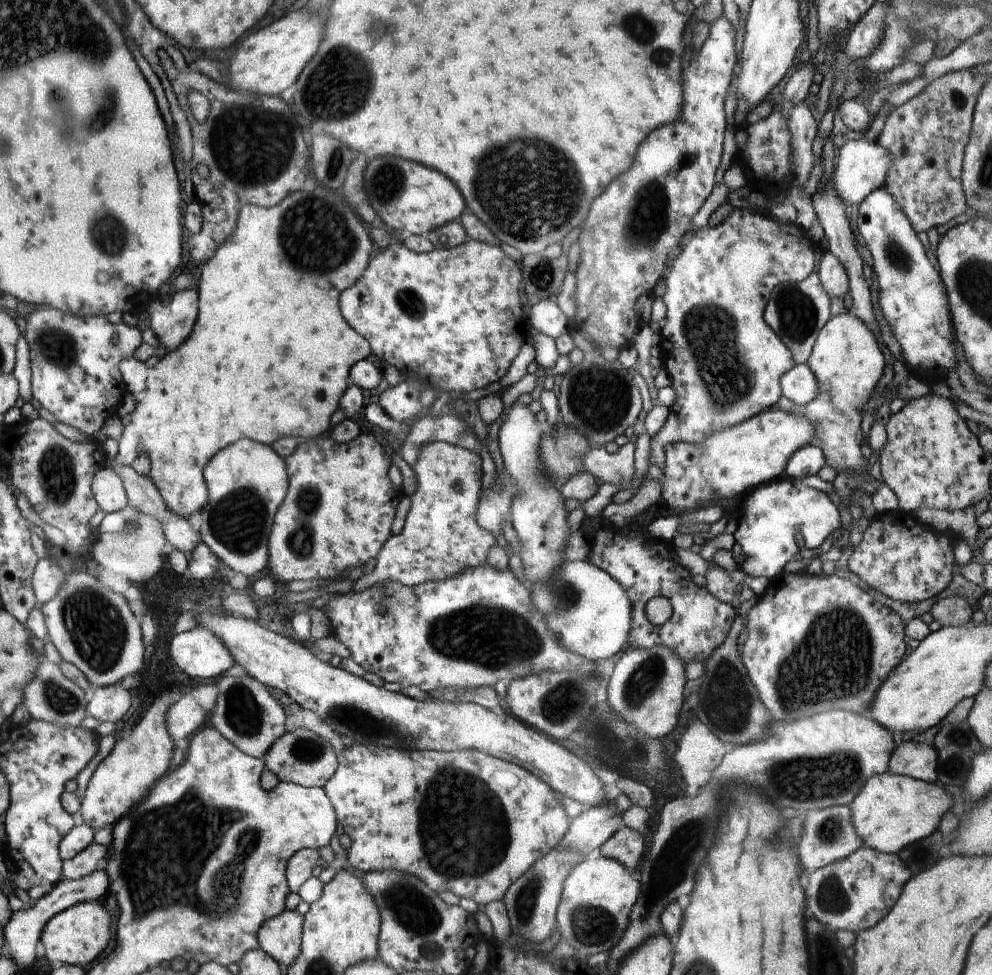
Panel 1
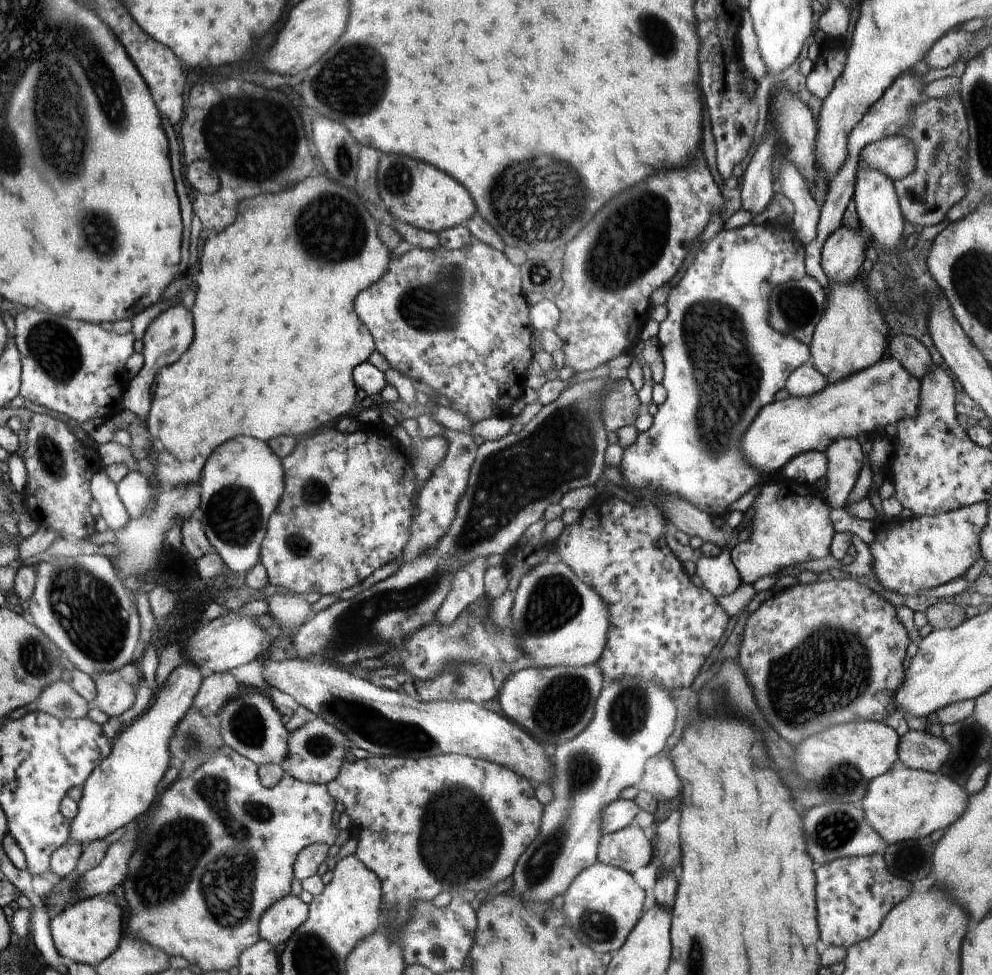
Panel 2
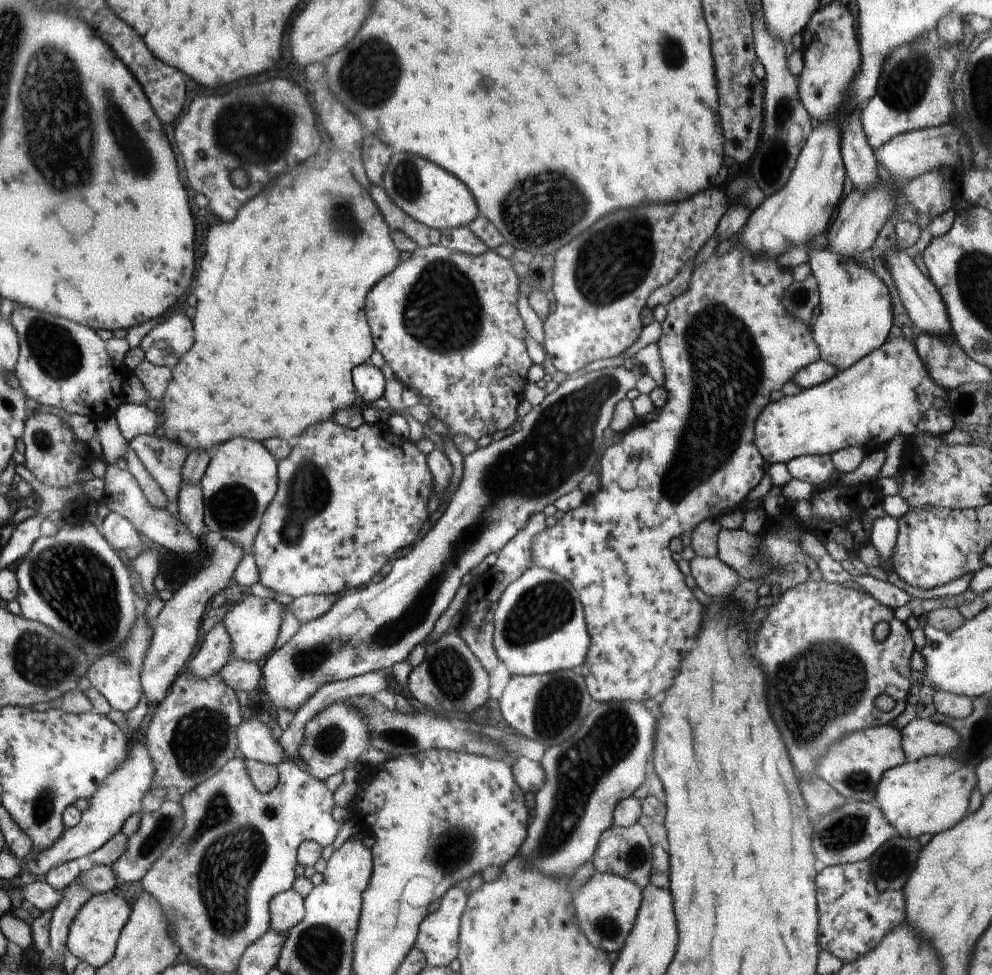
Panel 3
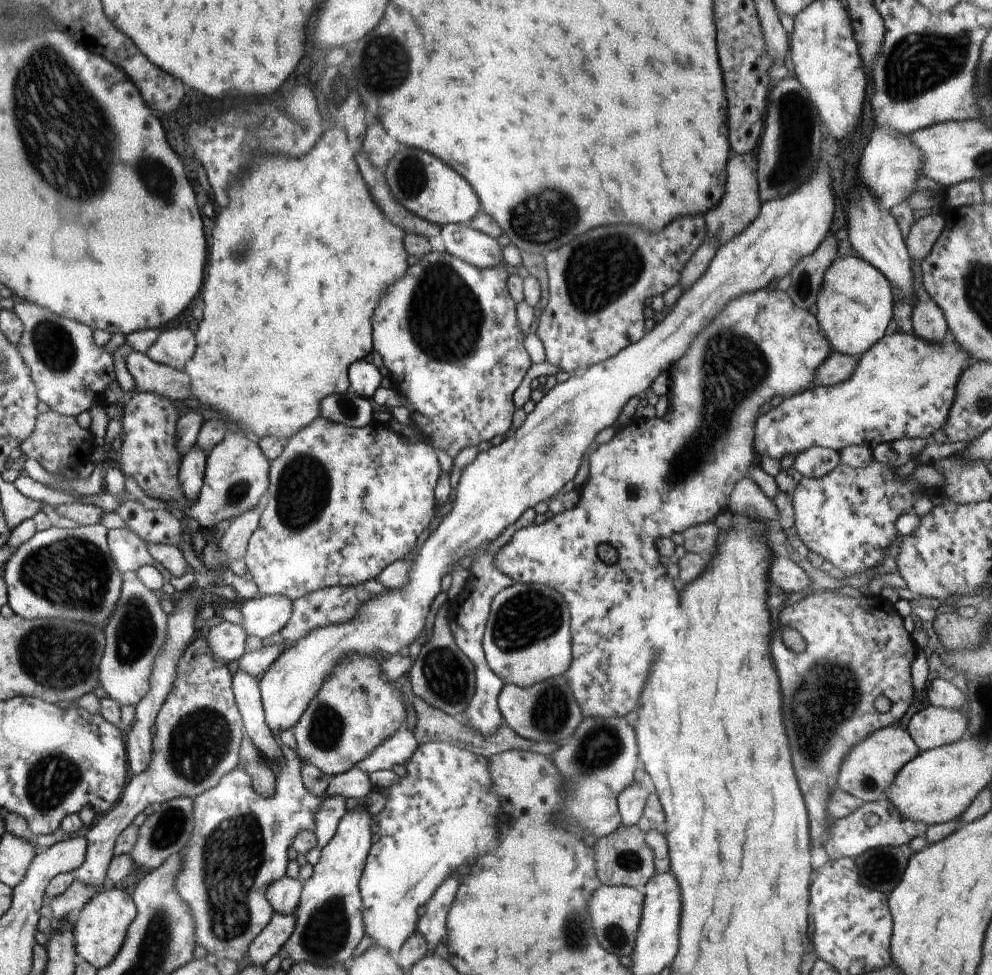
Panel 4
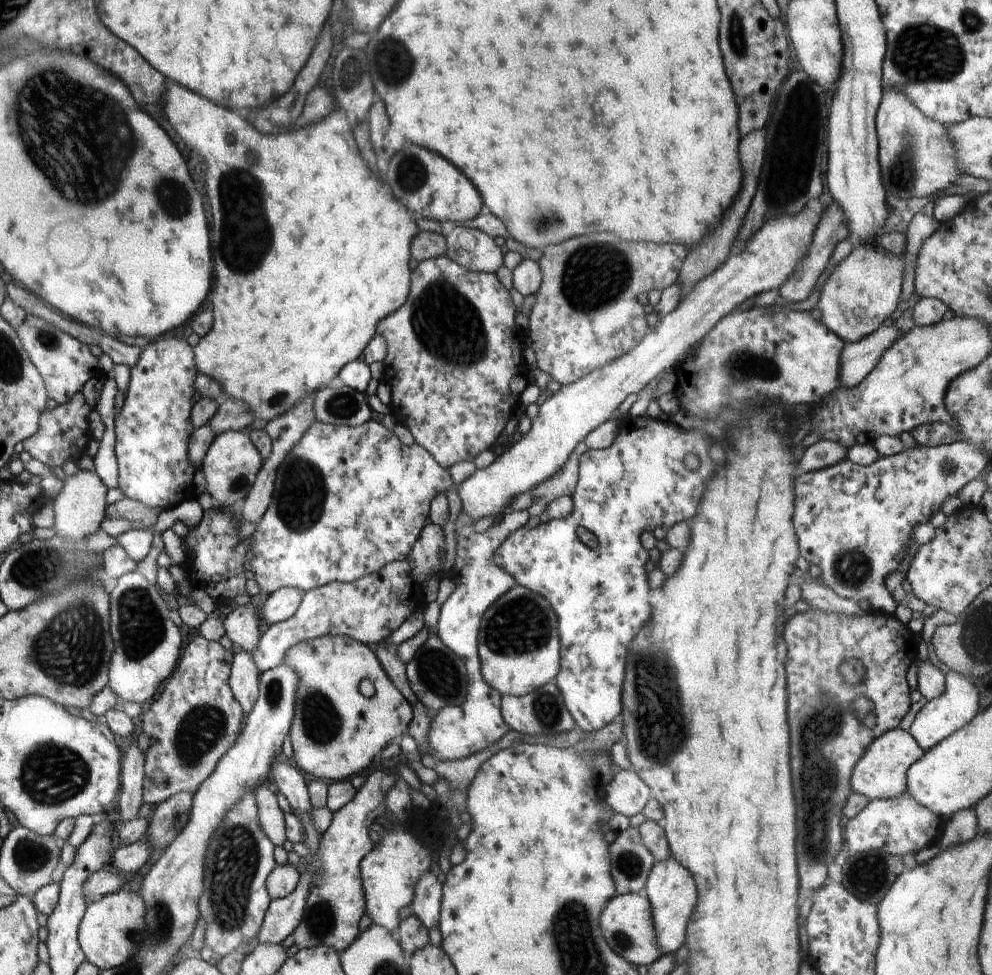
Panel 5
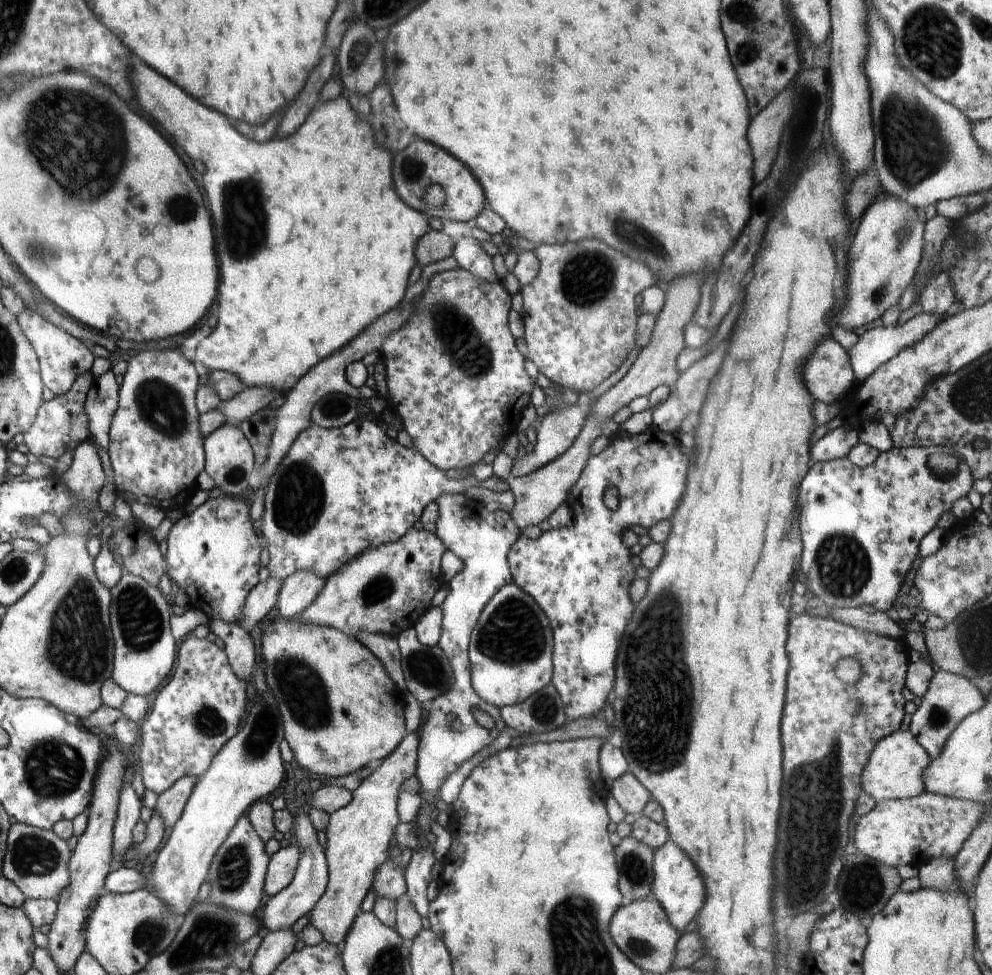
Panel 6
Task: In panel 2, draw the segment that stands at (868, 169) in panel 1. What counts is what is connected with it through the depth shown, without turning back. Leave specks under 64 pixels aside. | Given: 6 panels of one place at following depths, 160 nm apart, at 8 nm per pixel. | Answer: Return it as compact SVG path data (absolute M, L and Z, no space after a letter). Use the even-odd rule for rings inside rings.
M894 135L868 143L860 163L877 168L892 180L908 176L917 163L917 148L906 135Z

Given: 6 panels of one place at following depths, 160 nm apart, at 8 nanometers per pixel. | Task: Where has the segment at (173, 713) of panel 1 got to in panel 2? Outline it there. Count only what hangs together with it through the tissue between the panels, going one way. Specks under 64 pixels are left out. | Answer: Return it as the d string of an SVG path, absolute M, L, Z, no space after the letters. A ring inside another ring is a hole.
M232 671L206 672L201 687L195 694L192 706L196 707L202 714L215 715L224 708L229 699L238 694L240 685Z

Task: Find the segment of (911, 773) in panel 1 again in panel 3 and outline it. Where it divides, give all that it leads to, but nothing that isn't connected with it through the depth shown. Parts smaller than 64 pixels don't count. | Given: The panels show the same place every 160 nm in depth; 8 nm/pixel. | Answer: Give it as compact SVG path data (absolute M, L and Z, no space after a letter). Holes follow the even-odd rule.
M916 717L903 730L902 742L908 761L932 755L948 755L960 744L960 737L951 726Z

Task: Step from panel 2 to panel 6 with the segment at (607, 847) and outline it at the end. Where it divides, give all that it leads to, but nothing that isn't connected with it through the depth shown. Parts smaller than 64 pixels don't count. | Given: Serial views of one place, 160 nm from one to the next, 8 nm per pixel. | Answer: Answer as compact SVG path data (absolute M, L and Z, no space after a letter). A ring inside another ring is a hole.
M632 836L624 837L614 849L618 886L625 904L652 896L654 853L651 846Z

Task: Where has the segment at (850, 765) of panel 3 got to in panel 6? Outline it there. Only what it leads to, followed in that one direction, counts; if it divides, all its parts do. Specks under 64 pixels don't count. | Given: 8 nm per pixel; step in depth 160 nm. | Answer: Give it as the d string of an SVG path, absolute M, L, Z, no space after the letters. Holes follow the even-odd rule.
M898 729L876 743L861 774L862 790L872 796L876 803L917 797L926 792L924 775L930 761L926 749L916 740L912 731Z

